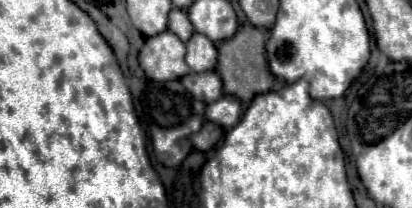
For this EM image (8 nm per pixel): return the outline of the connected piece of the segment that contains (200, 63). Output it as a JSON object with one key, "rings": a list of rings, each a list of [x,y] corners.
{"rings":[[[194,33],[194,37],[190,37],[190,41],[186,43],[186,63],[196,73],[214,69],[216,55],[218,51],[214,43],[202,33]]]}

